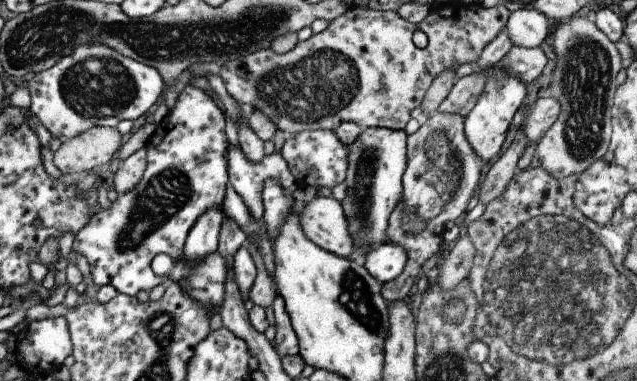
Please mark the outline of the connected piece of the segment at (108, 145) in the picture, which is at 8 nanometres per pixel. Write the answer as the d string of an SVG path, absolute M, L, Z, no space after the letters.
M91 127L76 137L64 140L53 153L54 167L62 174L80 177L101 164L110 162L121 147L115 128Z

